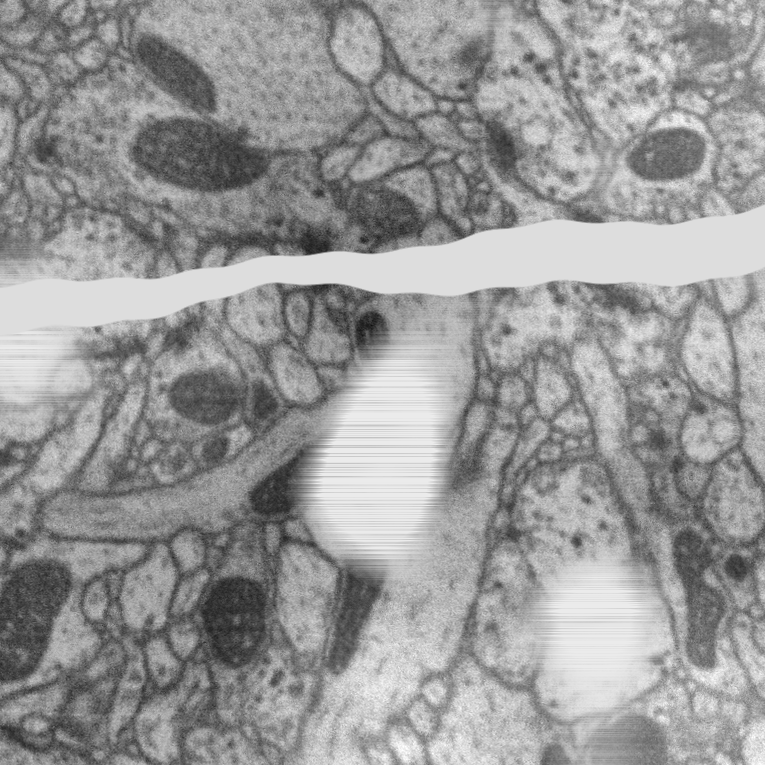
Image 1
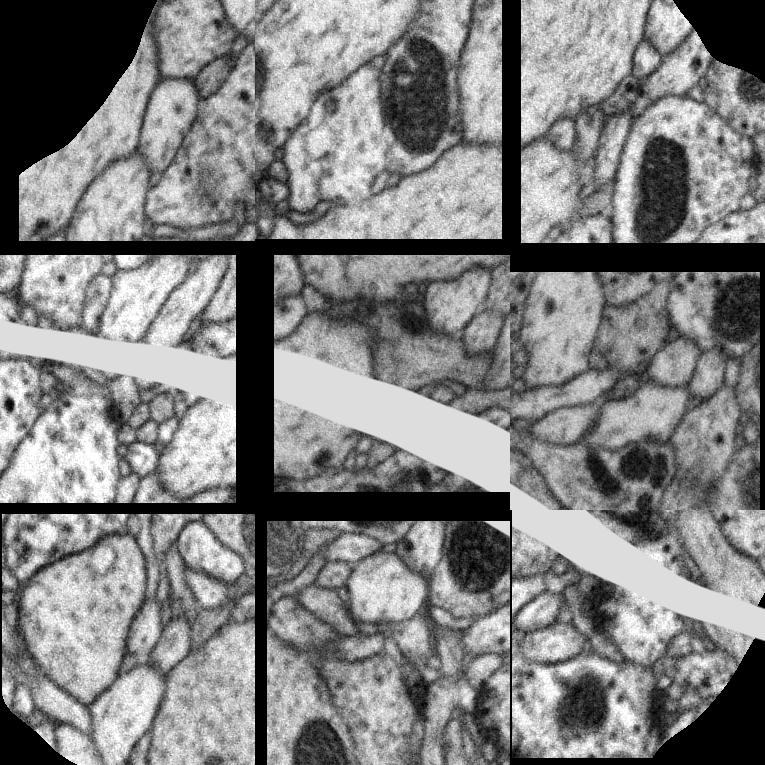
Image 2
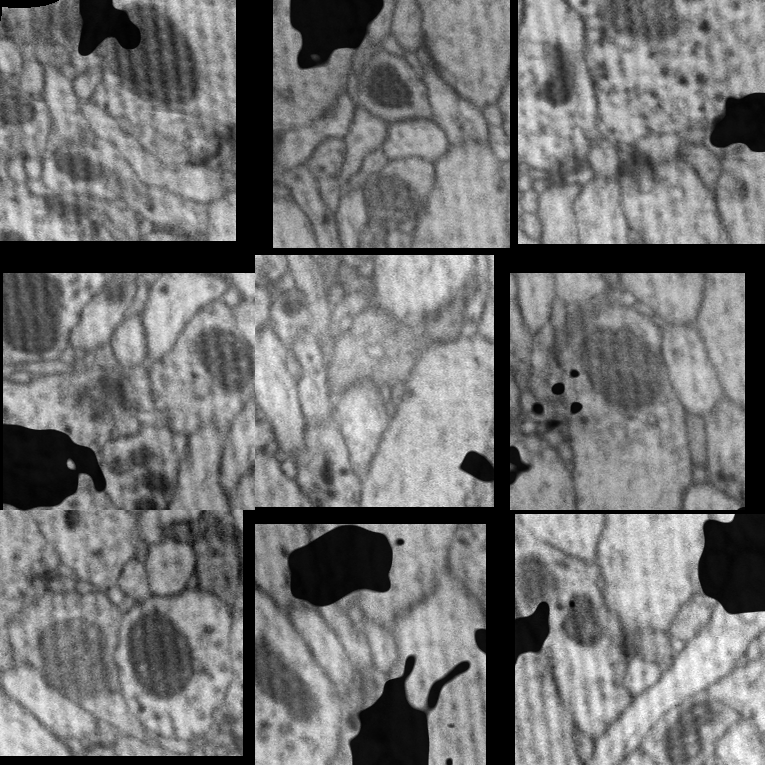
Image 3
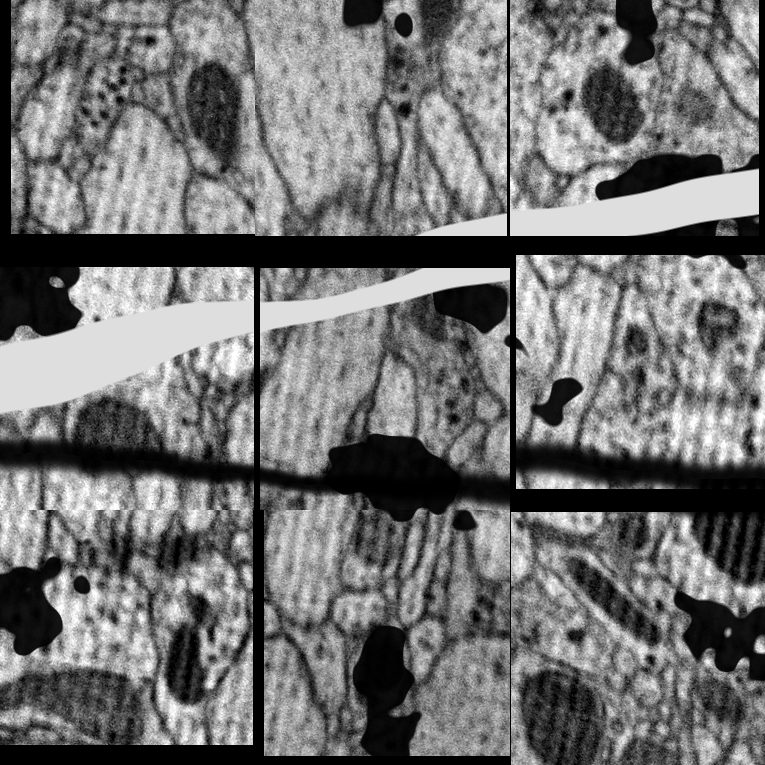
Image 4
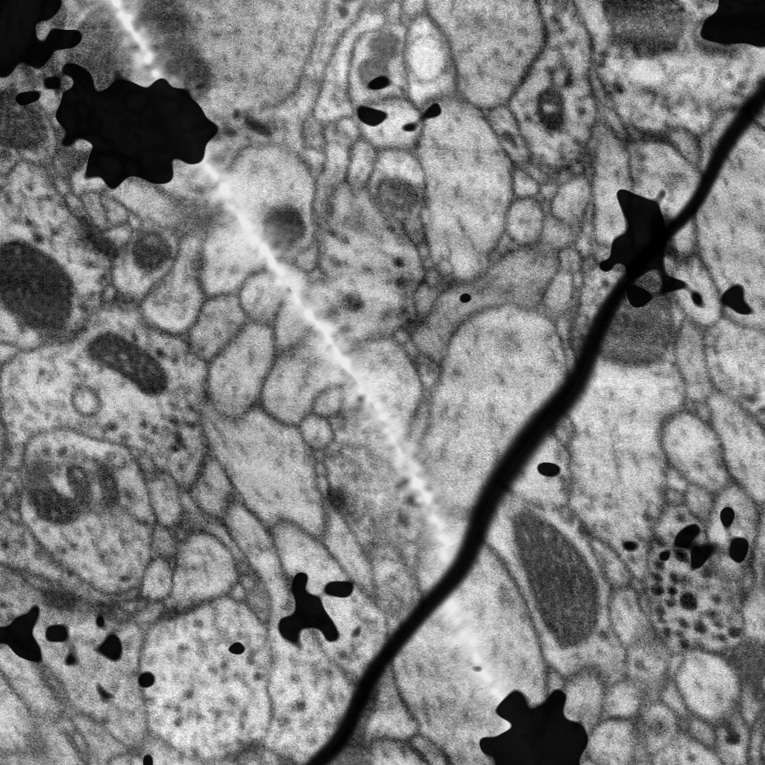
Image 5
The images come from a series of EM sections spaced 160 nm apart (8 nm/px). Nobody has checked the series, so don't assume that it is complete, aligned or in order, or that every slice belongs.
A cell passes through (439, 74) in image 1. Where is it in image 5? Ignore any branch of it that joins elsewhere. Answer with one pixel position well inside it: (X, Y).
(477, 0)

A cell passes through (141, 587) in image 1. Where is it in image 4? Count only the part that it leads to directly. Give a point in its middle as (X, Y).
(585, 310)

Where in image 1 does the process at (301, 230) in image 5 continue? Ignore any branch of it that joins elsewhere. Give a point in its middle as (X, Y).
(254, 310)

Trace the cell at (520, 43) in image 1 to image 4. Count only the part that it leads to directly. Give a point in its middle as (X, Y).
(201, 618)

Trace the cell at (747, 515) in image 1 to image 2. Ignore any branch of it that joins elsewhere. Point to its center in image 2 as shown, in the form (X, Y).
(192, 31)

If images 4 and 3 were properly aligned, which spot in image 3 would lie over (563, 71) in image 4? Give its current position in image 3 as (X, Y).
(212, 680)

